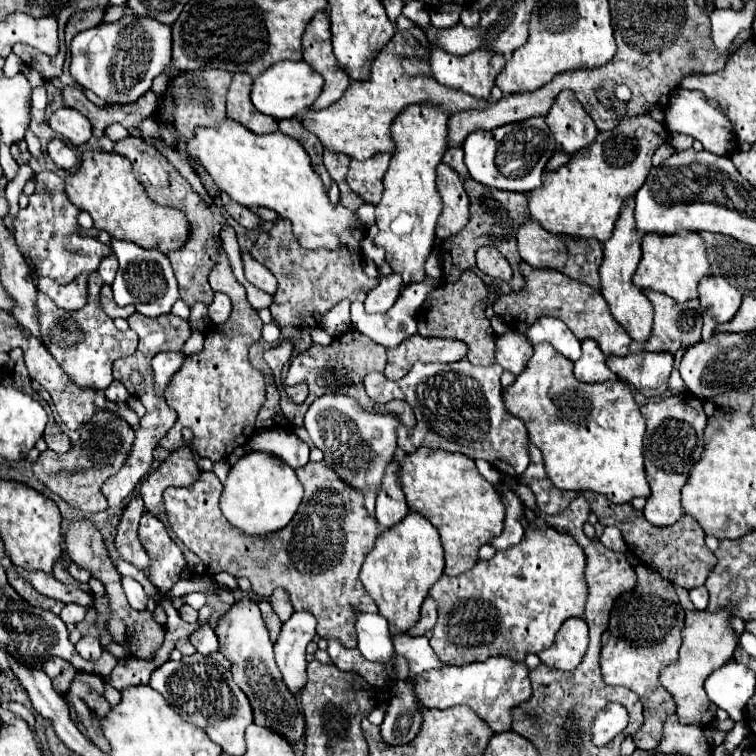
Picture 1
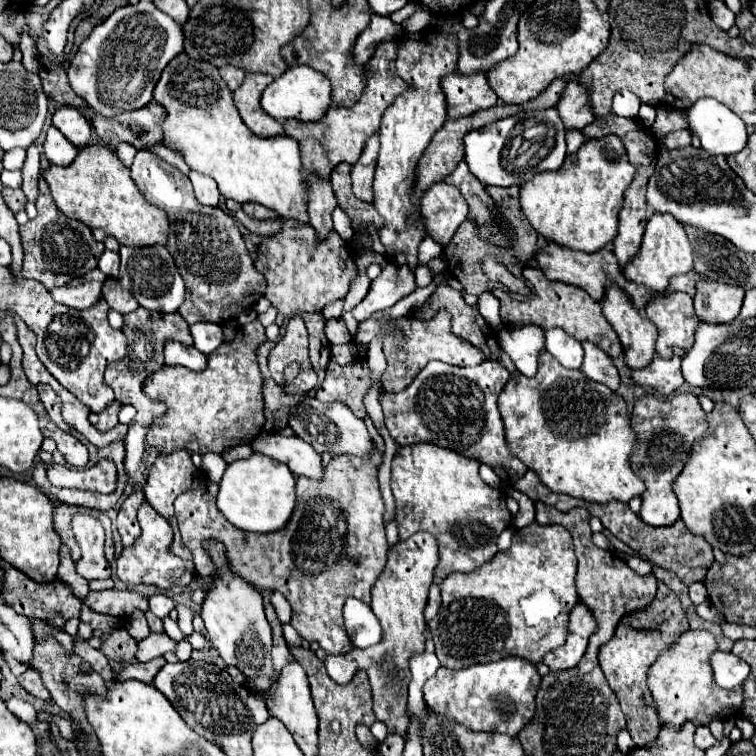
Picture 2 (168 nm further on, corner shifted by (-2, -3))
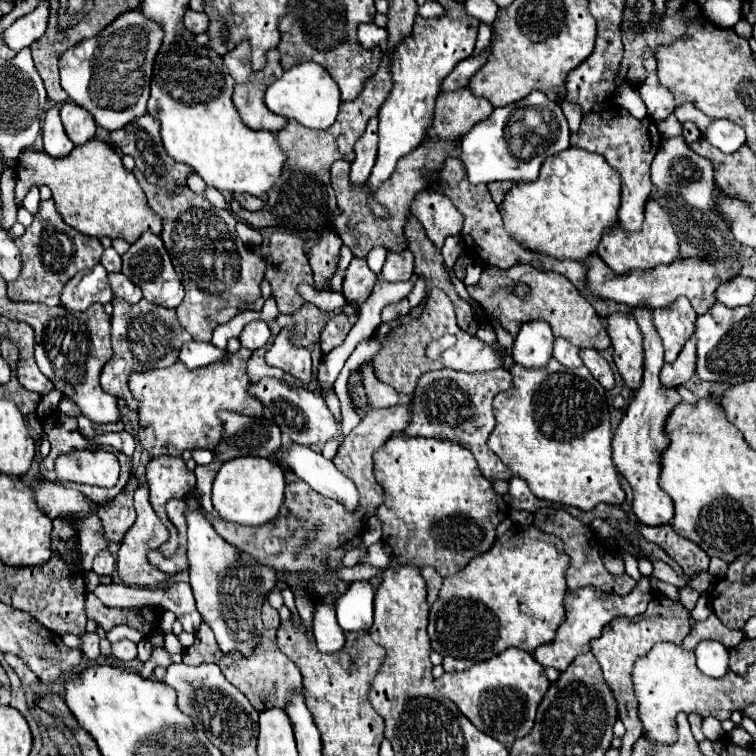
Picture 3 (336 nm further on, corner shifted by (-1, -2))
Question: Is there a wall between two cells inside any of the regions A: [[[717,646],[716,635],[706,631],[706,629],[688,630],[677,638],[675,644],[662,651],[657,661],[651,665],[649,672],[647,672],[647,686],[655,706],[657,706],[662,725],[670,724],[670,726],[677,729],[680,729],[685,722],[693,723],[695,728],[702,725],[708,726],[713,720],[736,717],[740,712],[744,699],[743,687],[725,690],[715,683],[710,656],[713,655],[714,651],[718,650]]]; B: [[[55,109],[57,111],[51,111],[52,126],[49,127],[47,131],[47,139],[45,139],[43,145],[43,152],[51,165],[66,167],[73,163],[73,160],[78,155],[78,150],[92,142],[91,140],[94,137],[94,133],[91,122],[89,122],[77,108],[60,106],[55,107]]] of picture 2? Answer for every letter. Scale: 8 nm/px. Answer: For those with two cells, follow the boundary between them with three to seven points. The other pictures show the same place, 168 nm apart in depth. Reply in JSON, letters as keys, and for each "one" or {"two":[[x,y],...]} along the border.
{"A":"one","B":{"two":[[52,126],[65,137],[78,149]]}}

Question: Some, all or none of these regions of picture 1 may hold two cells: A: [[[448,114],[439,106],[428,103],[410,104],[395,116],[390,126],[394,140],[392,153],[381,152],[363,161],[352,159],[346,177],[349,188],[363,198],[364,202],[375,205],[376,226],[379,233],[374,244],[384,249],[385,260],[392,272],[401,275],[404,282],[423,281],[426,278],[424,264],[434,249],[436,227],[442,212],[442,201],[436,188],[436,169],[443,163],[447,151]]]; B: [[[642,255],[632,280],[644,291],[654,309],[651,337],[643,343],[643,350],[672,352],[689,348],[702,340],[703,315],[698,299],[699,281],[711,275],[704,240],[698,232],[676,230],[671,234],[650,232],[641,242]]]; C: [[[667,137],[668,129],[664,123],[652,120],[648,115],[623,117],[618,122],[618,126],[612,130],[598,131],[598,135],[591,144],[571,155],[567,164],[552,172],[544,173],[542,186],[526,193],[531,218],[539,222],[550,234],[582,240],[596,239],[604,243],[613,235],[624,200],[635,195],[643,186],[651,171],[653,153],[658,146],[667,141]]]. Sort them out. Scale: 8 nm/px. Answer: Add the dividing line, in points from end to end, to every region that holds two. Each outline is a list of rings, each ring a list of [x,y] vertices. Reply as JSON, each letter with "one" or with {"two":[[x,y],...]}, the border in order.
{"A":{"two":[[390,153],[389,162],[381,180],[381,196],[376,205]]},"B":{"two":[[644,291],[647,289],[658,291],[679,302],[687,299],[697,299]]},"C":"one"}

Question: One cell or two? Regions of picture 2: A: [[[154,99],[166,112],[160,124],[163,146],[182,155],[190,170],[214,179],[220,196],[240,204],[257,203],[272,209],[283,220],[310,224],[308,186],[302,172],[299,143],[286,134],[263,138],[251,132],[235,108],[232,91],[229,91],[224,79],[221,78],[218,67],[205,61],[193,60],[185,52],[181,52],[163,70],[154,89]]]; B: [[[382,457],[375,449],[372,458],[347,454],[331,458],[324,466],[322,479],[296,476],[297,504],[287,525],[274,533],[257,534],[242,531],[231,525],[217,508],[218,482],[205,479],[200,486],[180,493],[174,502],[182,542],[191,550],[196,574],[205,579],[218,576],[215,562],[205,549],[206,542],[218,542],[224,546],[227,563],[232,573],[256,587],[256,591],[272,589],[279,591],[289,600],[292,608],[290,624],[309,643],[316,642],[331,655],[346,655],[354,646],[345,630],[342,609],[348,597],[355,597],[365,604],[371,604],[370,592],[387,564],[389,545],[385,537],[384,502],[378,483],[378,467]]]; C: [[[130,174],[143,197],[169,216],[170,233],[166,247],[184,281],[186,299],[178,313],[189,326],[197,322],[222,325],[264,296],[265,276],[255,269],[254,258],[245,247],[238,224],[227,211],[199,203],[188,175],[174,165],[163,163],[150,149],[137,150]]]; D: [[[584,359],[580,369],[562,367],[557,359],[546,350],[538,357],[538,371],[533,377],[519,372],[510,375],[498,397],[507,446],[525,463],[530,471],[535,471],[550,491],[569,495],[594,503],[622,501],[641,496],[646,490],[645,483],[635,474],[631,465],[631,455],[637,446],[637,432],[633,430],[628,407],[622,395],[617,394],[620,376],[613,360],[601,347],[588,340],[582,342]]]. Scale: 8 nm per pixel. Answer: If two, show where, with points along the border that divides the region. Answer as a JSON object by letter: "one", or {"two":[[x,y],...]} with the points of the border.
{"A":"one","B":"one","C":"one","D":{"two":[[579,370],[588,378],[601,382],[615,392]]}}

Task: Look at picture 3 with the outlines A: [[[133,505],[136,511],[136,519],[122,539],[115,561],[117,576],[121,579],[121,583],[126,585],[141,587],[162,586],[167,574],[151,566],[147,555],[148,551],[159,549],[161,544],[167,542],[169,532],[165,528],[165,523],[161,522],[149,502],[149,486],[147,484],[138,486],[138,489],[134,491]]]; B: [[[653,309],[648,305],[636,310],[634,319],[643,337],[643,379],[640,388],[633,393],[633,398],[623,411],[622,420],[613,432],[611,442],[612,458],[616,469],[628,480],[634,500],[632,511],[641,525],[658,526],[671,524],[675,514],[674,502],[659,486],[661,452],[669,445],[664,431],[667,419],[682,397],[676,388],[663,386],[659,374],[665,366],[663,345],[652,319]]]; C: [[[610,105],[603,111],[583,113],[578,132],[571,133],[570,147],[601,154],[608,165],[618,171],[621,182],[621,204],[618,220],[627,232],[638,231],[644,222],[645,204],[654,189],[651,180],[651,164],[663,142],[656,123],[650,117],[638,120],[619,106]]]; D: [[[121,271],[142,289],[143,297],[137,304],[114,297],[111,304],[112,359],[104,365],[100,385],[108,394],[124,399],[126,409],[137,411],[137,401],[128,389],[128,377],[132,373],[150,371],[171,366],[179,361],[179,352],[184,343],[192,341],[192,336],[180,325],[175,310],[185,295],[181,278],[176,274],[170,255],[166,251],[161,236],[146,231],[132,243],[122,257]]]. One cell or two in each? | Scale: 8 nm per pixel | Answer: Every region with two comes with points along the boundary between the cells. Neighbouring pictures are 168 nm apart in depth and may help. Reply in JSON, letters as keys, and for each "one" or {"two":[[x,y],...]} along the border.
{"A":"one","B":"one","C":"one","D":{"two":[[143,298],[159,305],[174,309]]}}

